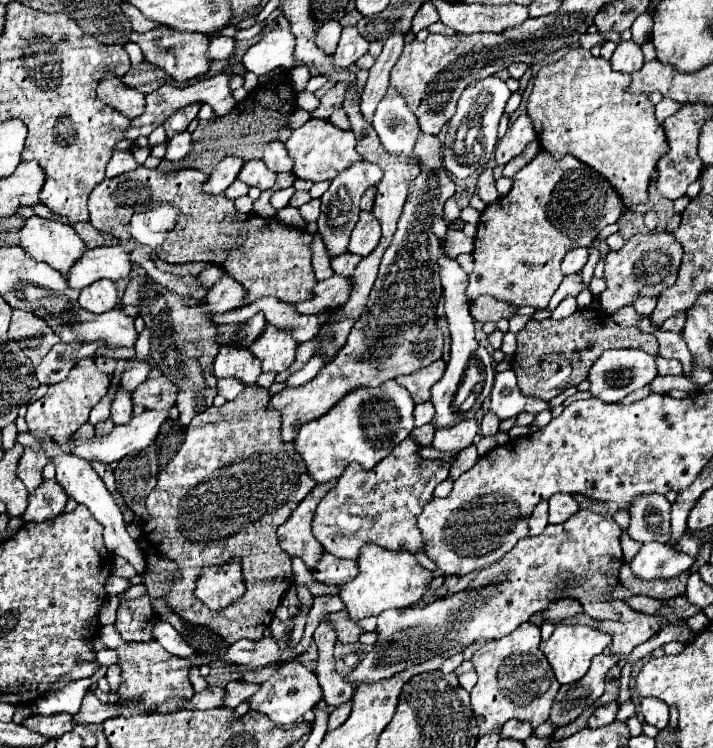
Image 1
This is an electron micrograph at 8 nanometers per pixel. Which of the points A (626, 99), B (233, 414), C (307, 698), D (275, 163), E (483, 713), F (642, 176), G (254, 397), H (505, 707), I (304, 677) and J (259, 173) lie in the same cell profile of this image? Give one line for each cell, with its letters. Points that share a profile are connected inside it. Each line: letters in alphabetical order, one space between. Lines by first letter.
A F
B G
C I
D
E H
J

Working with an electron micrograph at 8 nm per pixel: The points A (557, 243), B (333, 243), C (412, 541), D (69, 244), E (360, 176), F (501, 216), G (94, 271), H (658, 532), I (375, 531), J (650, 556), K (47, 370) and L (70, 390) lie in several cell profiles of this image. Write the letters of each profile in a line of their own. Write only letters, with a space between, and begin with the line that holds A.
A F
B E
C I
D
G
H
J
K
L

